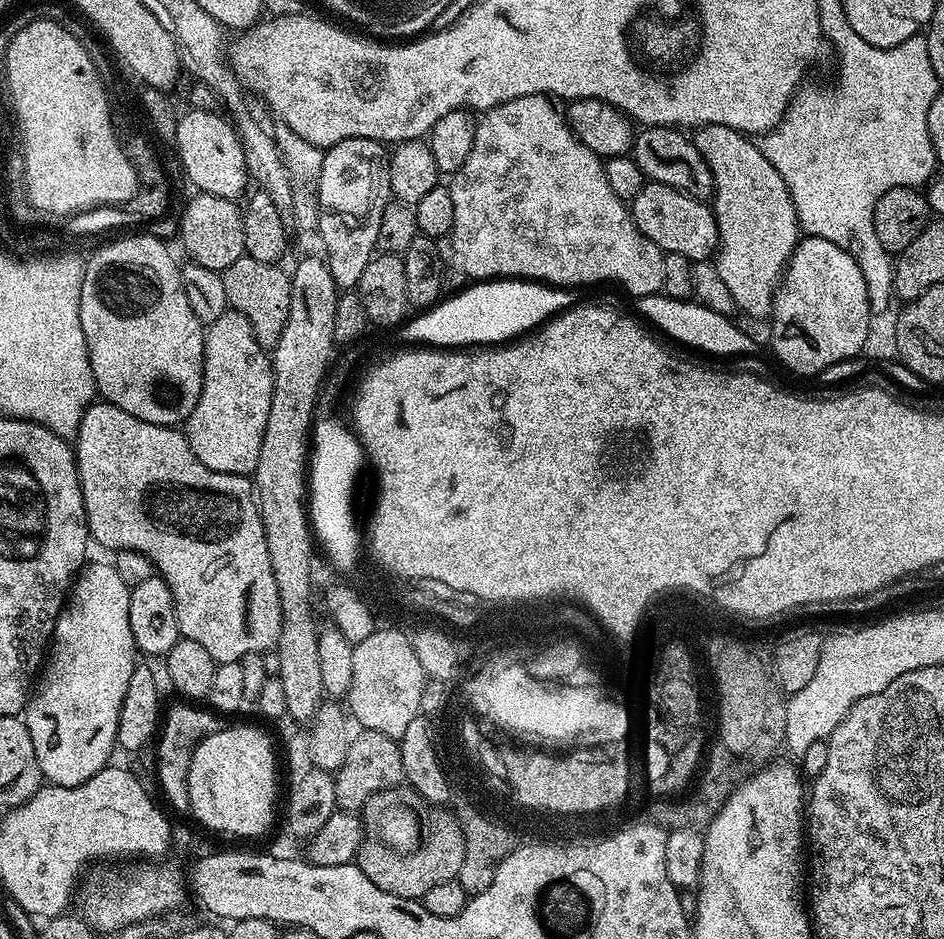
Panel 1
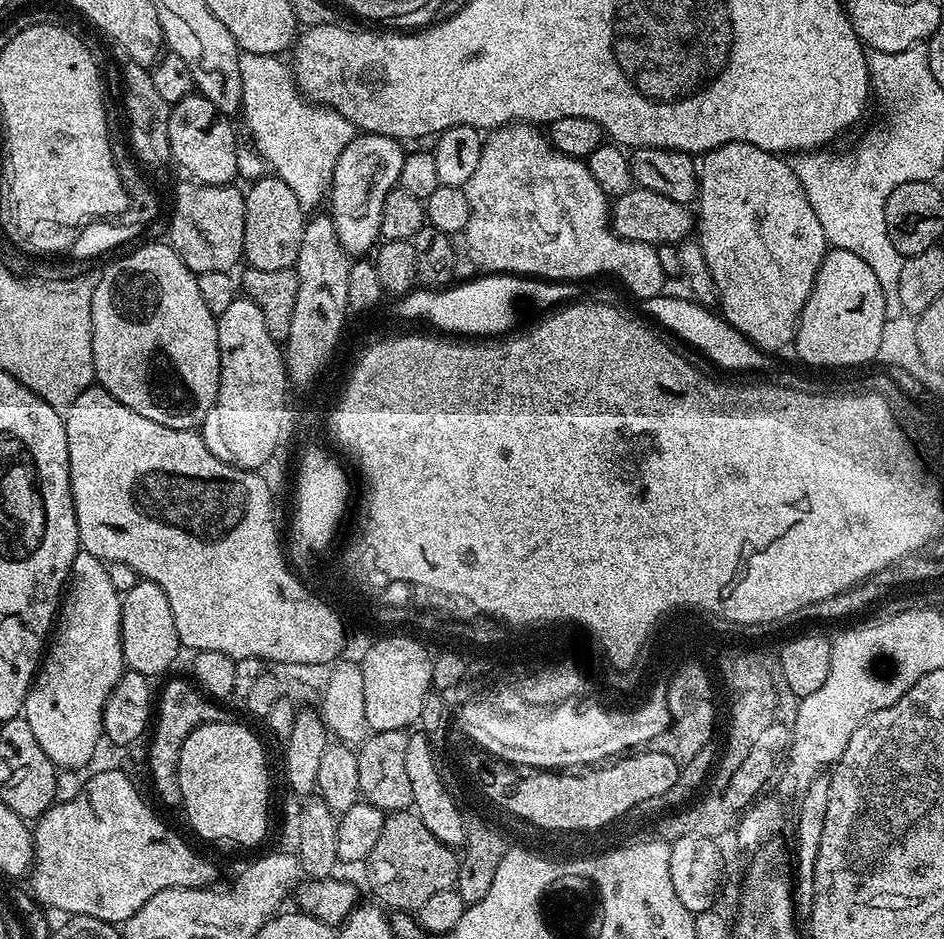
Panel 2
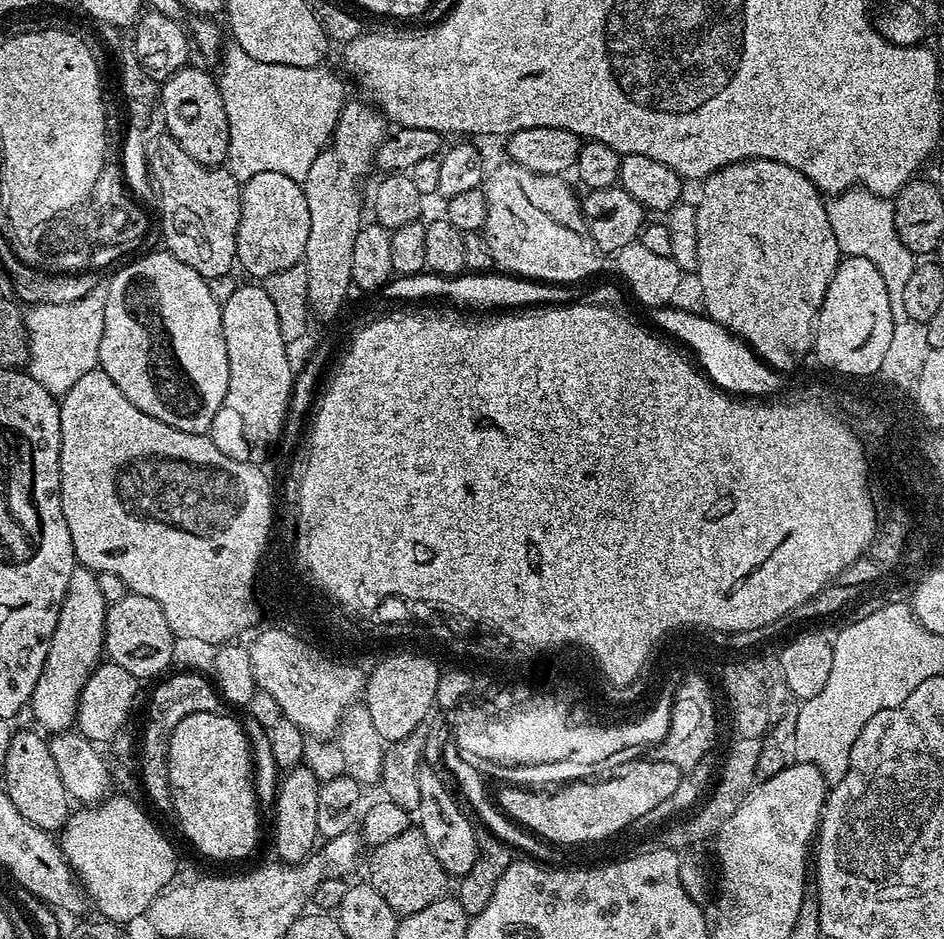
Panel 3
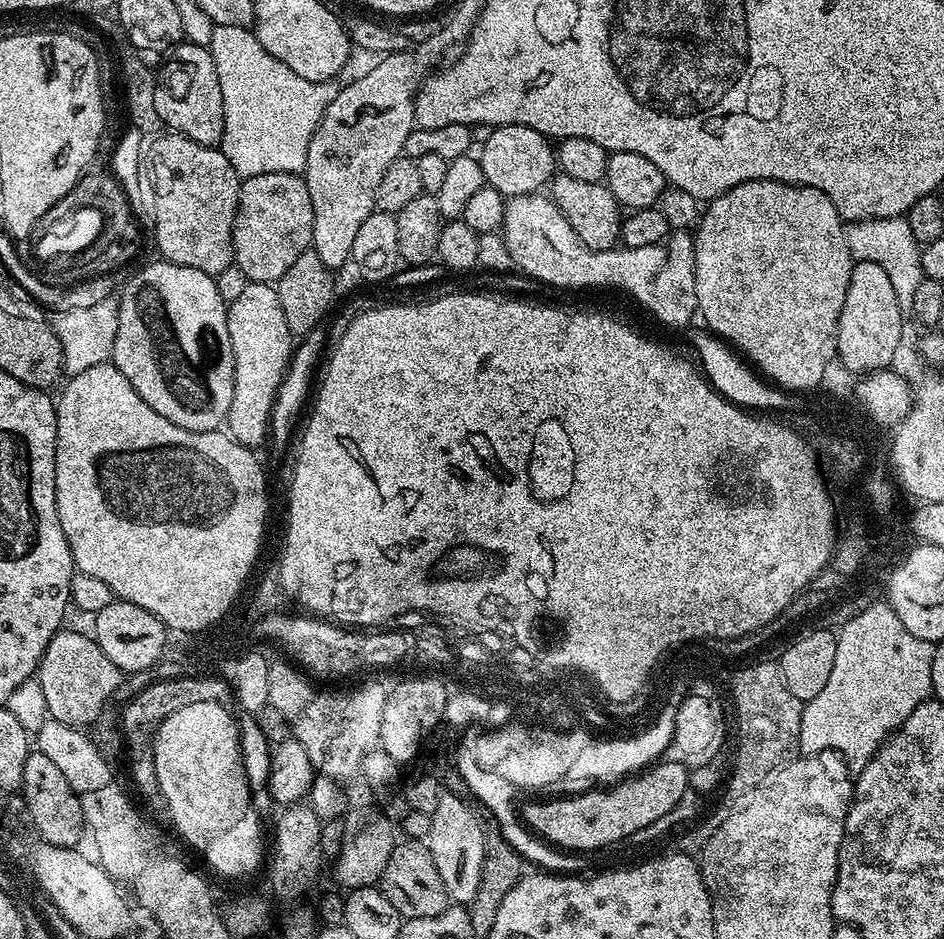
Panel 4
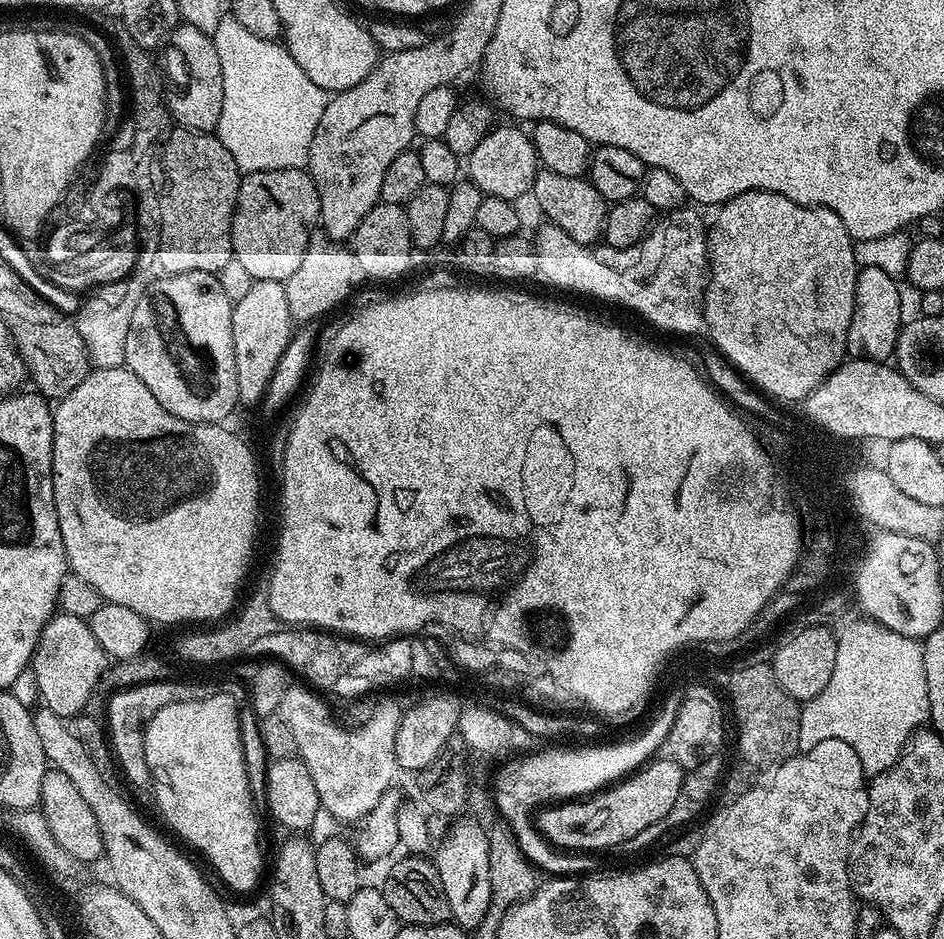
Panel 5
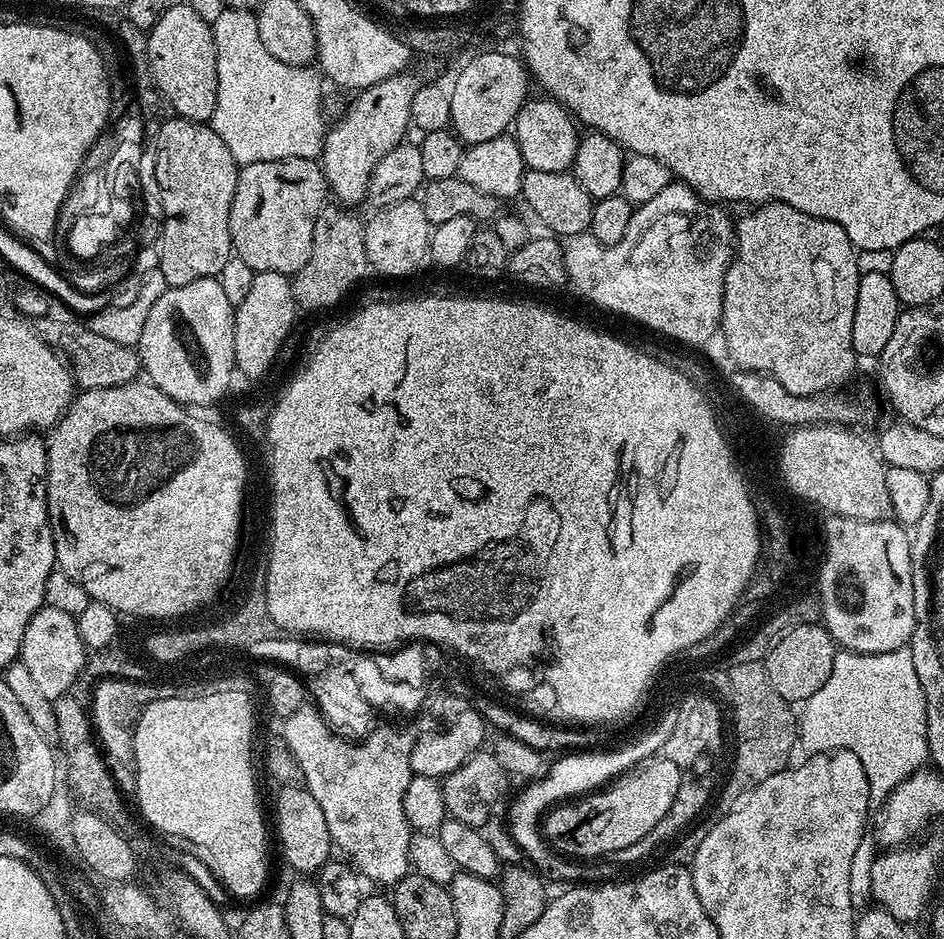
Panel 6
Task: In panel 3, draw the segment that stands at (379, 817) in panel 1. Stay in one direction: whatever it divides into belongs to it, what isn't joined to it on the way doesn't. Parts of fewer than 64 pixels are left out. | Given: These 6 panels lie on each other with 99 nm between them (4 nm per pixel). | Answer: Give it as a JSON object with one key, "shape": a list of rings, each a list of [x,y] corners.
{"shape":[[[409,827],[387,843],[375,847],[371,853],[368,882],[386,899],[398,916],[417,913],[423,907],[430,906],[431,902],[443,899],[447,895],[450,877],[430,850],[429,843],[419,827]]]}

